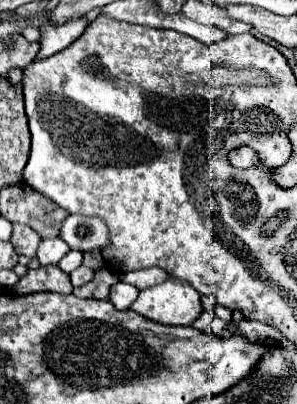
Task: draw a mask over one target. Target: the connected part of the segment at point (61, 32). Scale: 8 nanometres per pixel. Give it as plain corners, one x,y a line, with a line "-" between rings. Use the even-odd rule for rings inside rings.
81,17
79,21
71,19
67,21
67,25
57,25
55,29
41,29
41,51
37,59
45,59
51,57
59,51
63,51
65,47
69,47
87,27
85,17

